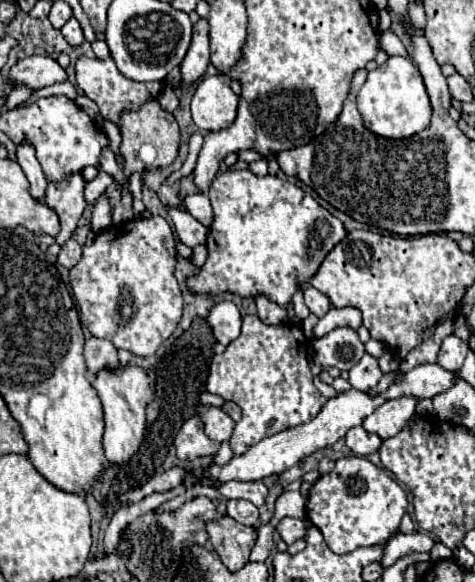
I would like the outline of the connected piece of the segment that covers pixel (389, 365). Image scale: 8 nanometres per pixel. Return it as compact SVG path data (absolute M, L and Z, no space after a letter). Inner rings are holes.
M387 352L378 359L378 363L380 369L385 374L397 370L400 360L396 360L392 354Z

